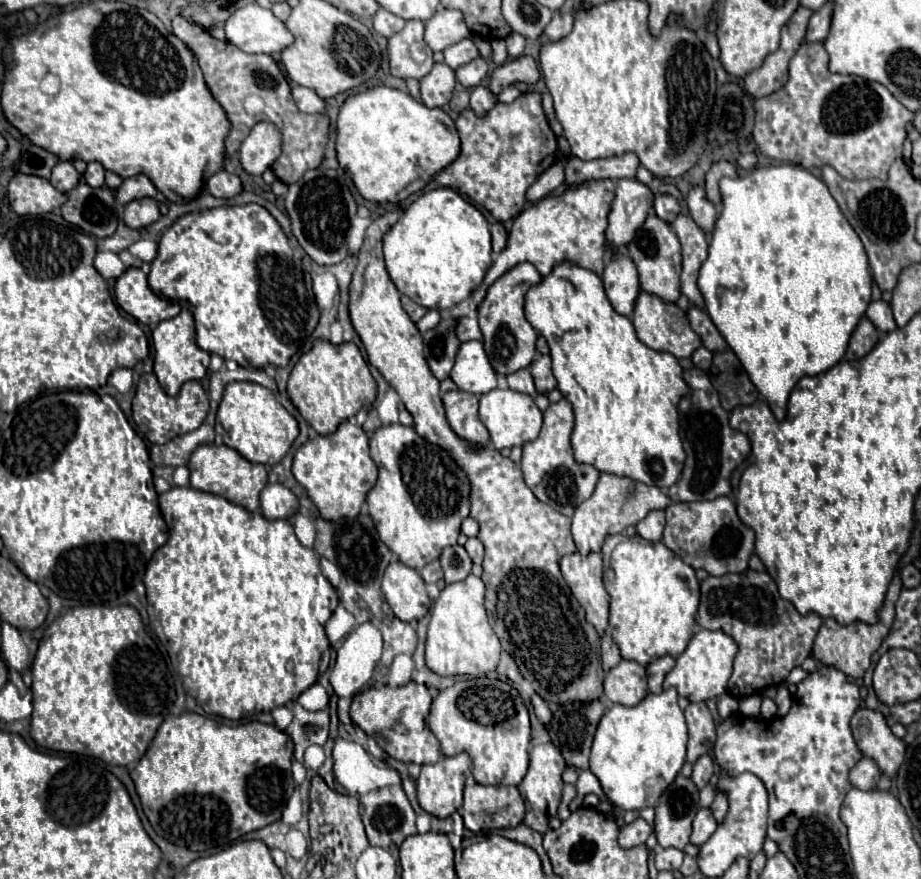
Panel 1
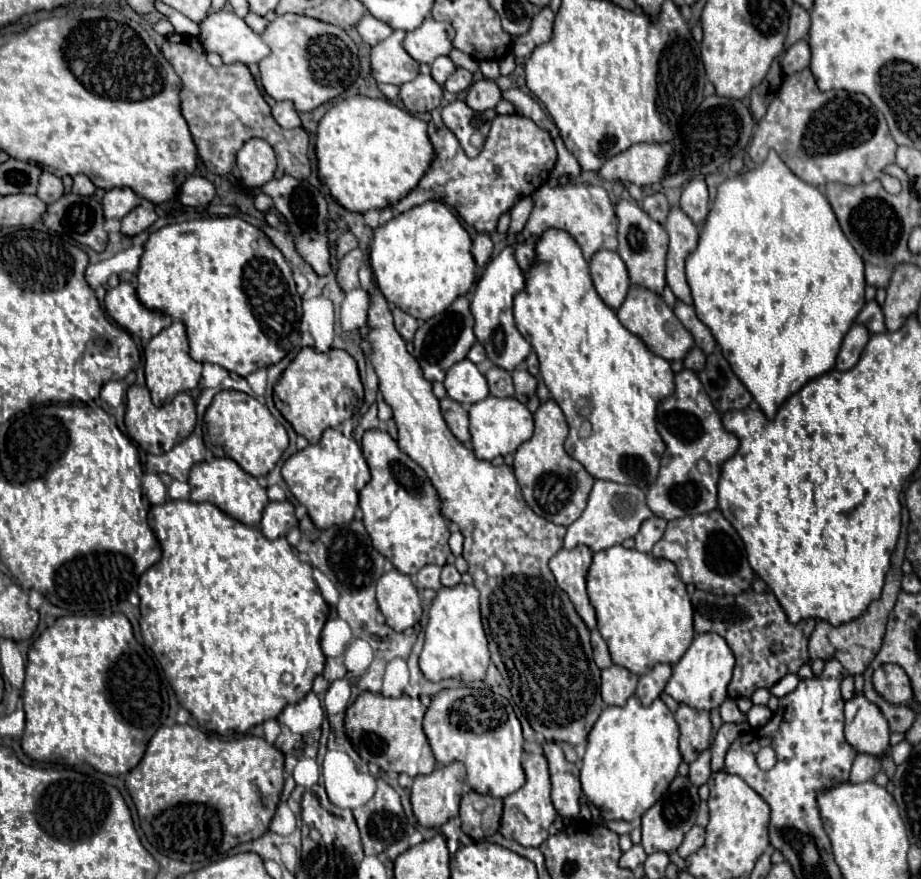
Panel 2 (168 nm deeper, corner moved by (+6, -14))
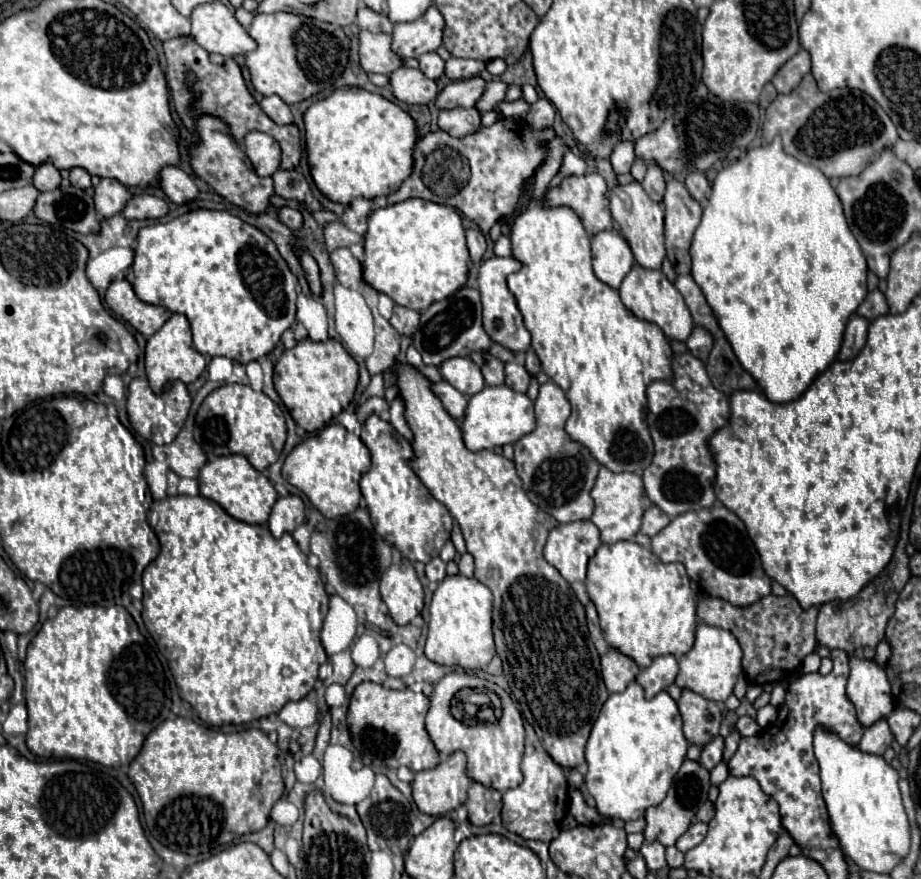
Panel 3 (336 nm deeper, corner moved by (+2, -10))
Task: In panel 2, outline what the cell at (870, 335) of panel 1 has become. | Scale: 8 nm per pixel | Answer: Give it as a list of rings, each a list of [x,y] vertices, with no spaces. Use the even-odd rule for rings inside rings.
[[[852,325],[852,329],[846,333],[842,349],[838,353],[836,369],[838,371],[848,371],[850,367],[854,367],[858,363],[862,351],[864,351],[868,339],[870,339],[870,333],[864,325]]]

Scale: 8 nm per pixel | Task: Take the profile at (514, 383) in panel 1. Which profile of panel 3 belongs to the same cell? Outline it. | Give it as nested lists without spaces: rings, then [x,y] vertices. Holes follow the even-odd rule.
[[[474,351],[470,359],[480,367],[486,385],[504,385],[504,363],[492,357],[488,351]]]

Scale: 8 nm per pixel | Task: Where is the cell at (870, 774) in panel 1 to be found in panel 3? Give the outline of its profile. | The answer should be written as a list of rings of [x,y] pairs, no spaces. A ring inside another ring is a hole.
[[[878,719],[874,725],[866,727],[864,729],[864,735],[858,743],[858,747],[866,753],[876,753],[876,755],[882,755],[890,743],[894,741],[894,735],[890,731],[890,725],[886,719]]]

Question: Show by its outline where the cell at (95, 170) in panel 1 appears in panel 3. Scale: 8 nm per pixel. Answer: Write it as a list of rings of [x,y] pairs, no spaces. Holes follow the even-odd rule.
[[[82,167],[70,169],[70,183],[72,183],[74,187],[80,187],[80,189],[92,187],[92,183],[90,183],[90,173],[88,173],[86,169],[82,169]]]

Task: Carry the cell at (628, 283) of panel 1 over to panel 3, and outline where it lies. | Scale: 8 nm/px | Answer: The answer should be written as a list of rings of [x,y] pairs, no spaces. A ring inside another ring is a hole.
[[[616,227],[610,231],[600,231],[592,237],[592,263],[594,273],[600,281],[612,289],[620,287],[622,279],[634,263],[634,255]]]

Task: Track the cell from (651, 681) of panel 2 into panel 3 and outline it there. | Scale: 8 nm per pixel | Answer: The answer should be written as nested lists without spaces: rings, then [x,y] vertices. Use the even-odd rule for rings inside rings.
[[[662,655],[654,659],[654,663],[646,669],[642,669],[636,677],[636,681],[644,687],[644,693],[648,699],[652,699],[656,693],[668,689],[678,675],[678,661],[674,655]]]

